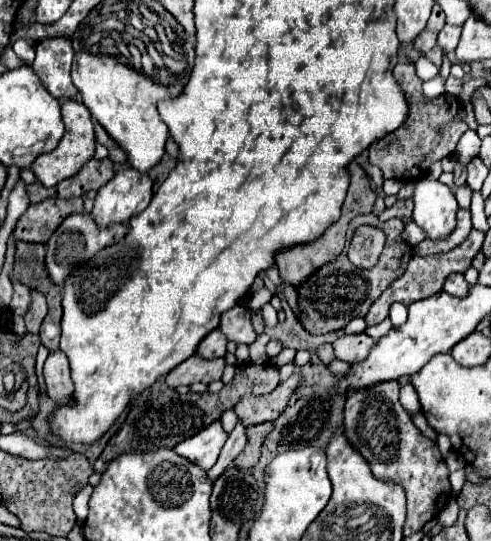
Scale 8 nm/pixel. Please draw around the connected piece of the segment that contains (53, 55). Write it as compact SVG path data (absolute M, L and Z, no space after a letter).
M56 37L50 41L39 41L35 52L32 68L46 83L46 89L58 99L70 99L74 95L78 97L78 89L70 79L70 67L74 59L70 39Z

